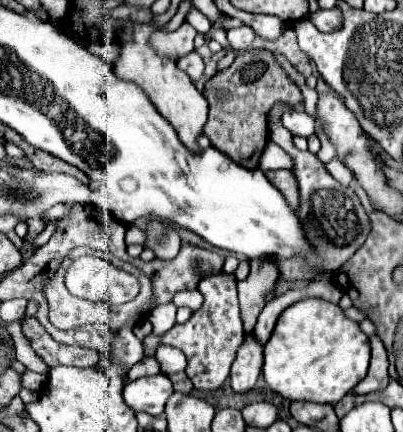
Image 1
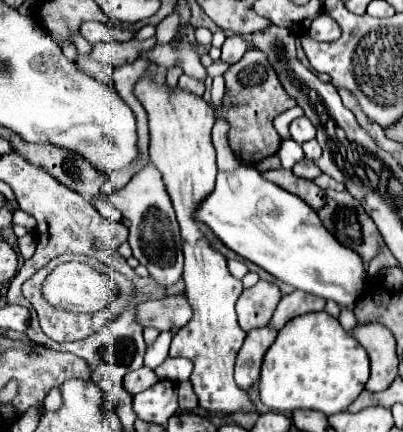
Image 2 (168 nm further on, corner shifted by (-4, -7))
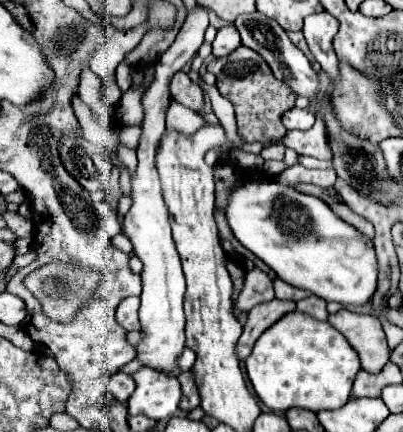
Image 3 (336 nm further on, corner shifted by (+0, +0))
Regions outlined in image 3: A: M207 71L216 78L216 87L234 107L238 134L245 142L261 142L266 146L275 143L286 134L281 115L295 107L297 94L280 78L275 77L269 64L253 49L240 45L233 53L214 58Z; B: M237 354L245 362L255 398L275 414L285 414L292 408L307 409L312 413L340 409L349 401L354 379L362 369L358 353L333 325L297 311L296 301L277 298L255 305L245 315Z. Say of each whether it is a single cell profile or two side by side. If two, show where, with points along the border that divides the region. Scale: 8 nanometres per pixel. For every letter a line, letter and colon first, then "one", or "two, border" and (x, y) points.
A: one
B: two, border (295, 310), (275, 321), (256, 340), (244, 360)

